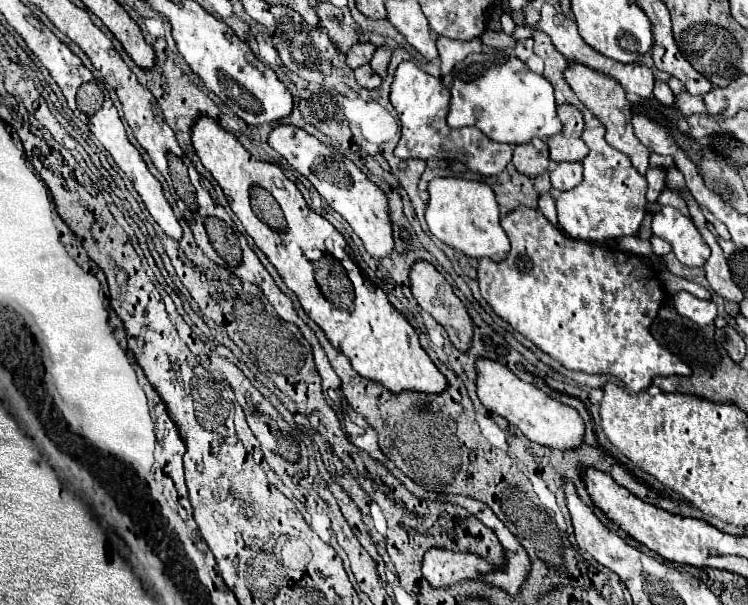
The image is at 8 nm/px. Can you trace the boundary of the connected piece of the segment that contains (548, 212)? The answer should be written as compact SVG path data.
M543 194L539 198L539 210L553 222L553 226L557 226L557 216L555 216L555 200L547 194Z

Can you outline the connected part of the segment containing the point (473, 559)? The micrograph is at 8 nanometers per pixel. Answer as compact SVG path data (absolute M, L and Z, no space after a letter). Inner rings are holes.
M431 548L423 556L423 576L435 588L479 577L483 567L489 567L489 563L473 553Z

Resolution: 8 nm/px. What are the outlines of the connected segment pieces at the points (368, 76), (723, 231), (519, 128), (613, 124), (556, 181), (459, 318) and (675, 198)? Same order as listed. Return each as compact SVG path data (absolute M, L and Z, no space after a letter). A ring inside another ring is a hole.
M369 64L355 68L355 80L359 82L359 86L369 88L369 90L381 86L381 76L377 72L373 72L373 68Z
M699 204L699 208L701 208L701 212L703 212L703 216L705 216L705 220L713 224L719 236L725 240L730 240L731 236L725 225L722 222L720 222L718 219L716 219L714 216L711 216L711 214L709 214L707 210L705 210L705 206L701 206L701 204Z
M509 50L471 54L459 62L451 74L451 110L447 116L447 124L451 128L475 126L491 140L503 144L525 144L531 138L547 140L561 132L553 86L543 76L531 72L527 64Z
M571 62L569 68L565 70L565 80L569 82L569 86L573 88L573 92L577 94L577 98L603 122L603 126L607 128L607 142L617 148L619 152L627 154L633 162L633 166L639 170L639 174L645 174L647 170L647 162L649 162L649 148L645 144L641 144L635 134L633 134L633 126L631 126L631 102L625 96L625 90L621 88L621 84L617 84L617 80L599 74L587 66L581 66L577 62Z
M559 162L551 170L551 184L557 190L569 190L583 180L581 162Z
M423 260L413 264L409 278L411 282L411 292L413 292L415 300L419 302L419 306L421 306L423 310L427 310L427 312L447 330L447 334L449 334L451 342L457 346L457 350L467 352L469 346L471 346L471 340L473 340L473 330L475 330L475 326L473 326L473 320L471 320L469 312L467 312L467 308L463 306L463 302L455 296L453 286L437 272L437 268L435 268L433 264Z
M665 189L657 199L661 206L671 206L679 210L682 214L691 218L689 209L684 199L675 191Z

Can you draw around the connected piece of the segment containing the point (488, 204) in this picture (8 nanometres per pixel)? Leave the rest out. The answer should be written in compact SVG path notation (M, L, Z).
M433 178L429 182L429 204L425 212L425 220L429 224L429 230L433 236L443 240L455 250L461 250L463 254L471 258L491 258L491 260L503 260L509 254L509 238L505 230L499 224L499 206L493 198L493 190L485 182L479 180L465 180L465 178Z

